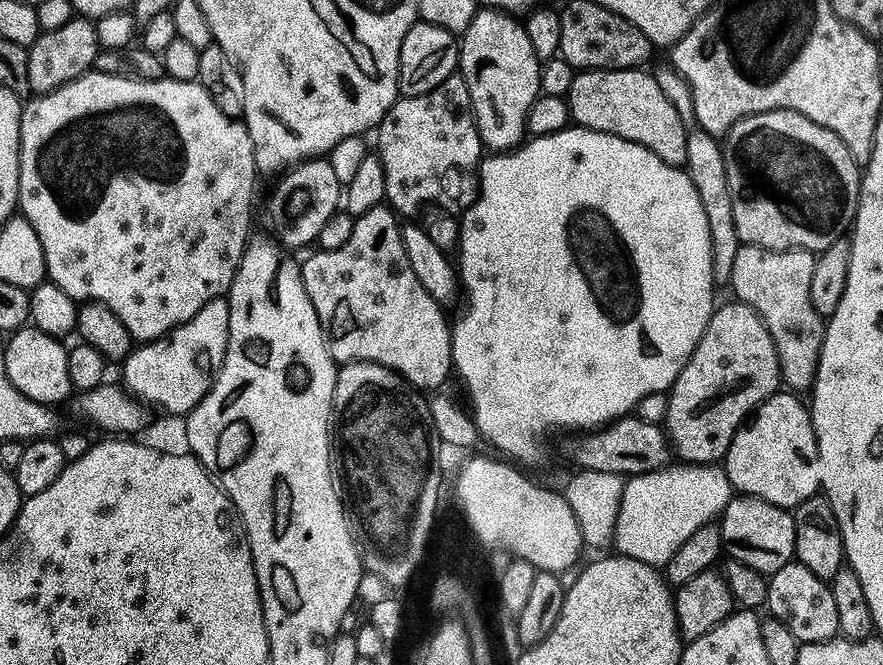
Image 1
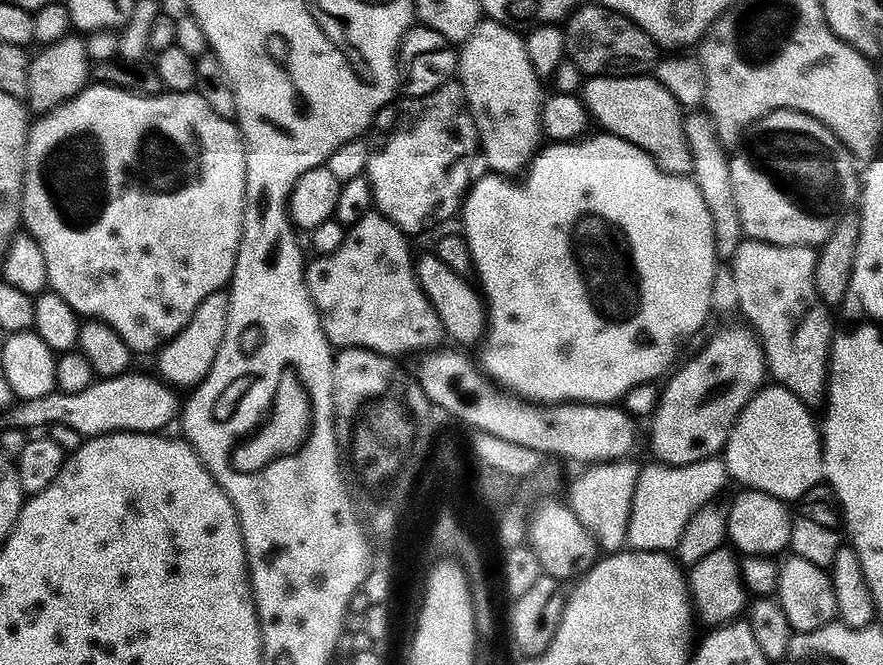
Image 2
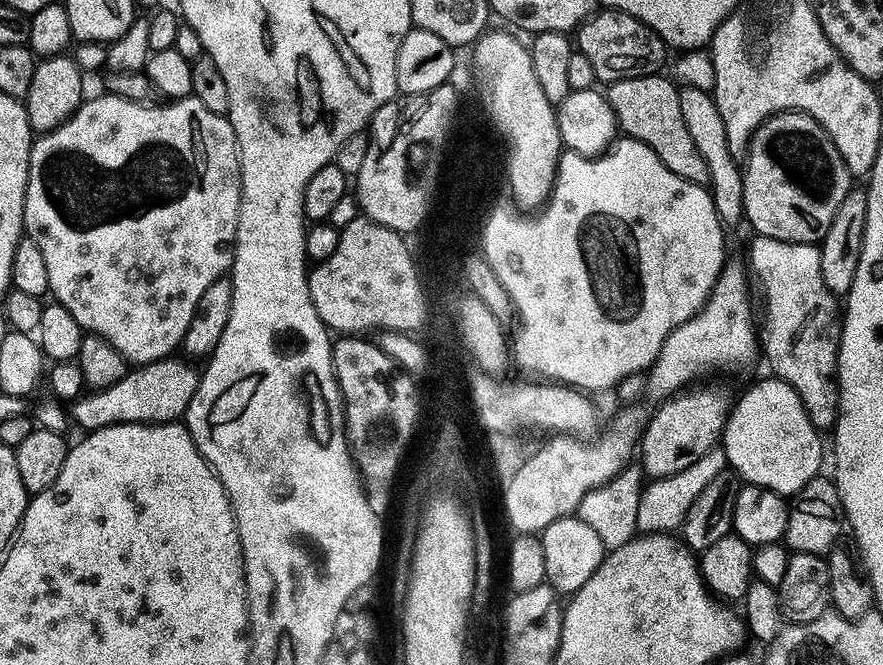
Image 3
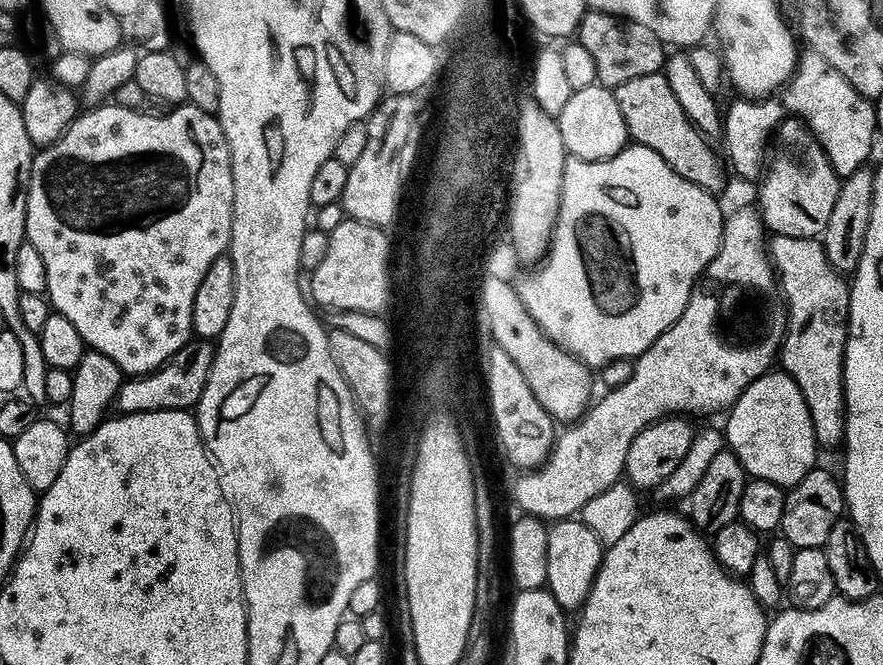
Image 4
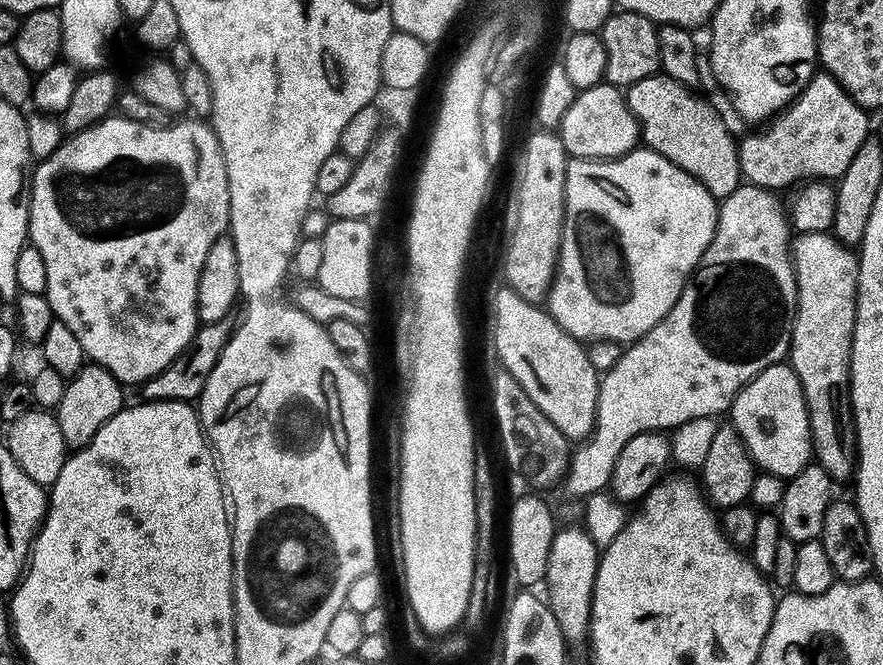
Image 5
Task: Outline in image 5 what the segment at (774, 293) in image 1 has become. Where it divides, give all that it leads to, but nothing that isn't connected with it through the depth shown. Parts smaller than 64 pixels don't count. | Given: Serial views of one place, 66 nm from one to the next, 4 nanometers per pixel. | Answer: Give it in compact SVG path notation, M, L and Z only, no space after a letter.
M801 232L790 248L796 270L796 317L787 363L801 382L808 406L812 451L833 481L851 481L856 471L856 424L852 420L852 335L856 321L856 279L860 273L857 253L828 232Z

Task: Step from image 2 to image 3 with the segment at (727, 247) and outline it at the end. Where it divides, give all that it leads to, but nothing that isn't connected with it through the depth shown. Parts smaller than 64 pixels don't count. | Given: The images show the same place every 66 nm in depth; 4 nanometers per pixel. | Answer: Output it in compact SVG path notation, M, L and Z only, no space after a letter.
M681 87L680 105L686 130L690 130L690 138L694 138L694 146L698 146L698 154L702 154L706 162L714 210L725 229L732 230L744 220L744 199L742 198L744 173L741 161L730 154L730 146L726 143L726 126L722 123L722 114L718 114L716 99L711 92Z

